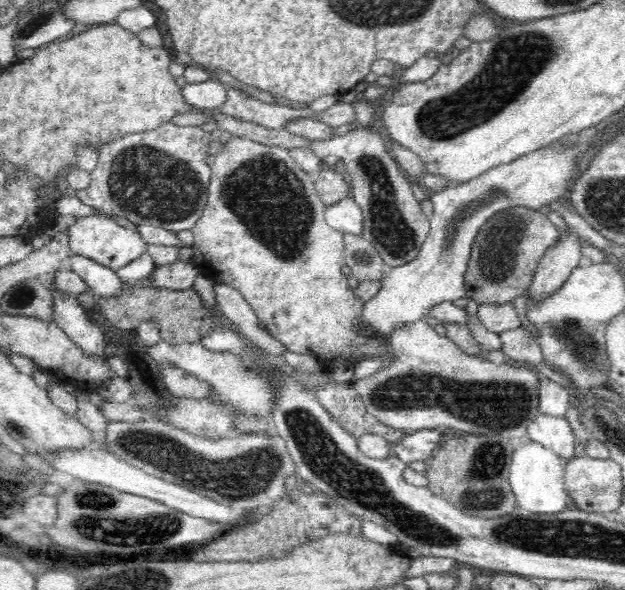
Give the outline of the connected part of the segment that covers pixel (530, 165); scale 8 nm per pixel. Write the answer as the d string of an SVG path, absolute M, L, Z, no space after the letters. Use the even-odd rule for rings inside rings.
M568 136L568 140L560 140L560 144L548 144L548 148L539 148L540 152L532 152L532 156L520 156L520 160L514 160L506 164L498 164L491 168L490 171L484 172L476 178L467 180L466 182L450 186L441 191L435 191L430 198L433 204L432 218L429 221L429 233L419 250L417 257L402 266L396 268L391 267L390 272L382 278L382 286L378 290L378 294L374 298L370 298L363 308L363 319L367 323L369 329L375 330L382 336L388 336L396 329L397 326L416 322L427 316L427 312L439 302L454 301L465 298L467 305L465 307L468 312L467 327L475 340L481 345L484 358L492 350L500 350L502 347L501 338L495 332L490 332L484 328L484 324L480 322L477 316L479 304L467 292L466 284L464 284L464 274L468 268L468 262L471 259L472 244L476 238L476 234L480 228L484 227L494 215L499 212L506 211L512 207L528 207L536 209L549 209L560 203L560 198L566 188L570 178L578 172L576 170L581 155L578 153L576 145L576 136Z

